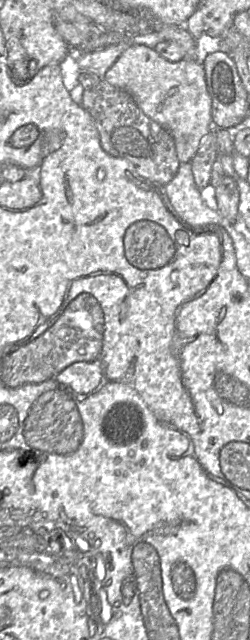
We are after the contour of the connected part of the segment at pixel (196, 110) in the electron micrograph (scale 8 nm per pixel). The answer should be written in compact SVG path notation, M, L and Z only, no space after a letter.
M135 44L121 54L103 79L127 92L147 117L172 135L181 164L192 161L203 137L212 129L212 99L203 64L194 59L170 62L154 49Z

